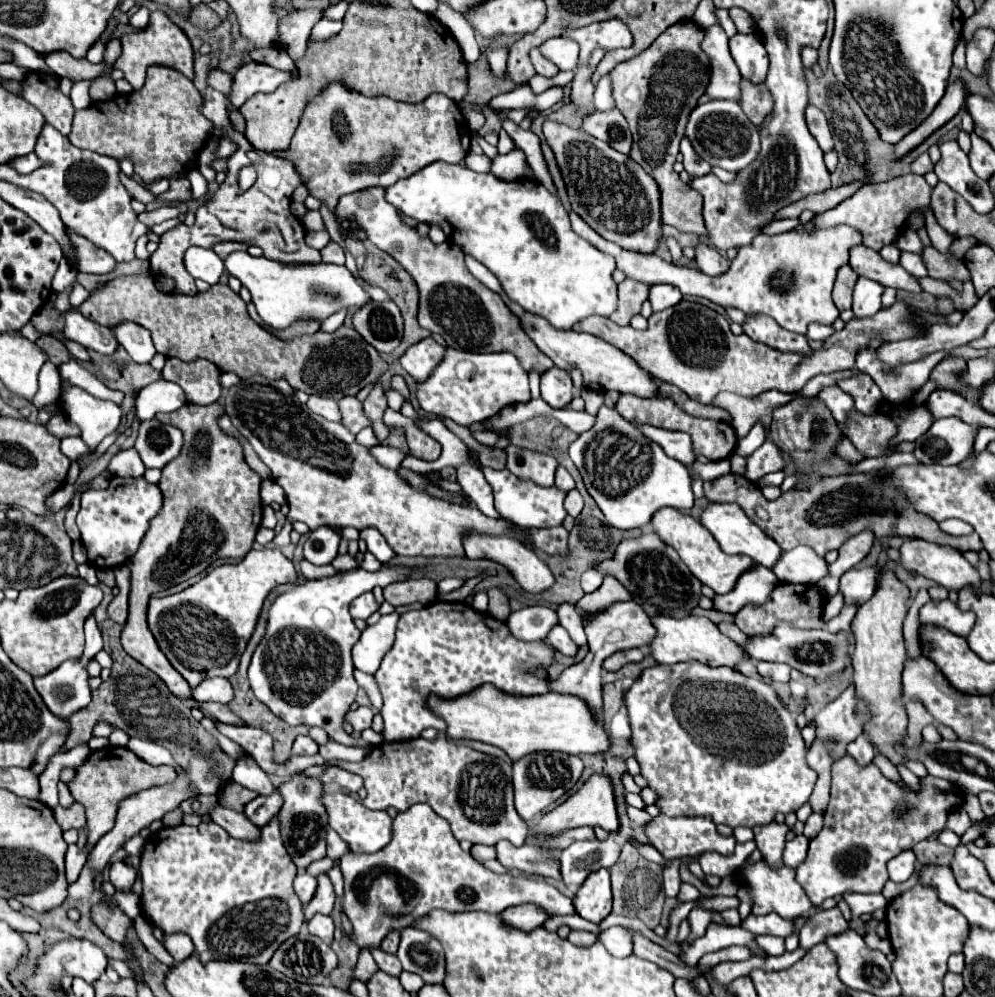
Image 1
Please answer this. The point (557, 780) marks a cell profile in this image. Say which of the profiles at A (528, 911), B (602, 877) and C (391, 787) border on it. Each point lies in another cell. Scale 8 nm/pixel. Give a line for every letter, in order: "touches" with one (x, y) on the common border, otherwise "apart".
A: apart
B: apart
C: touches (514, 798)

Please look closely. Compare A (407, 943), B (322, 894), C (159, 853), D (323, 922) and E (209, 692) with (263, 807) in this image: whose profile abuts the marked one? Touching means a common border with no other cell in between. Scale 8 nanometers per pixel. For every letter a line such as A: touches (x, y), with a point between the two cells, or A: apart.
A: apart
B: apart
C: touches (268, 820)
D: apart
E: apart

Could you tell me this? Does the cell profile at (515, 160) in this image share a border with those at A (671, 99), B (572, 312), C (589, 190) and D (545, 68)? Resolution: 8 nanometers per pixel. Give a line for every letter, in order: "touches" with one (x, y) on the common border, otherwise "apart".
A: apart
B: touches (503, 179)
C: apart
D: apart

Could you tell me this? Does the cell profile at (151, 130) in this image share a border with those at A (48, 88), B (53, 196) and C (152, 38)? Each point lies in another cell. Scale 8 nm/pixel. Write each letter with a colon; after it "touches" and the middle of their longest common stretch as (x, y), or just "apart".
A: touches (71, 123)
B: touches (90, 150)
C: touches (163, 65)

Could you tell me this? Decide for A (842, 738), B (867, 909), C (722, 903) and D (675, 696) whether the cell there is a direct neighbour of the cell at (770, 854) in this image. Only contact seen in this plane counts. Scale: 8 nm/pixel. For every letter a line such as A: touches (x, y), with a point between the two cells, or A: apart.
A: apart
B: apart
C: apart
D: touches (763, 824)

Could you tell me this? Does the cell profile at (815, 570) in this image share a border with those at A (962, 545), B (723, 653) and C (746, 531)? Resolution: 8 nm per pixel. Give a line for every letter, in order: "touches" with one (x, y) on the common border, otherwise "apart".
A: touches (807, 546)
B: apart
C: touches (776, 560)

